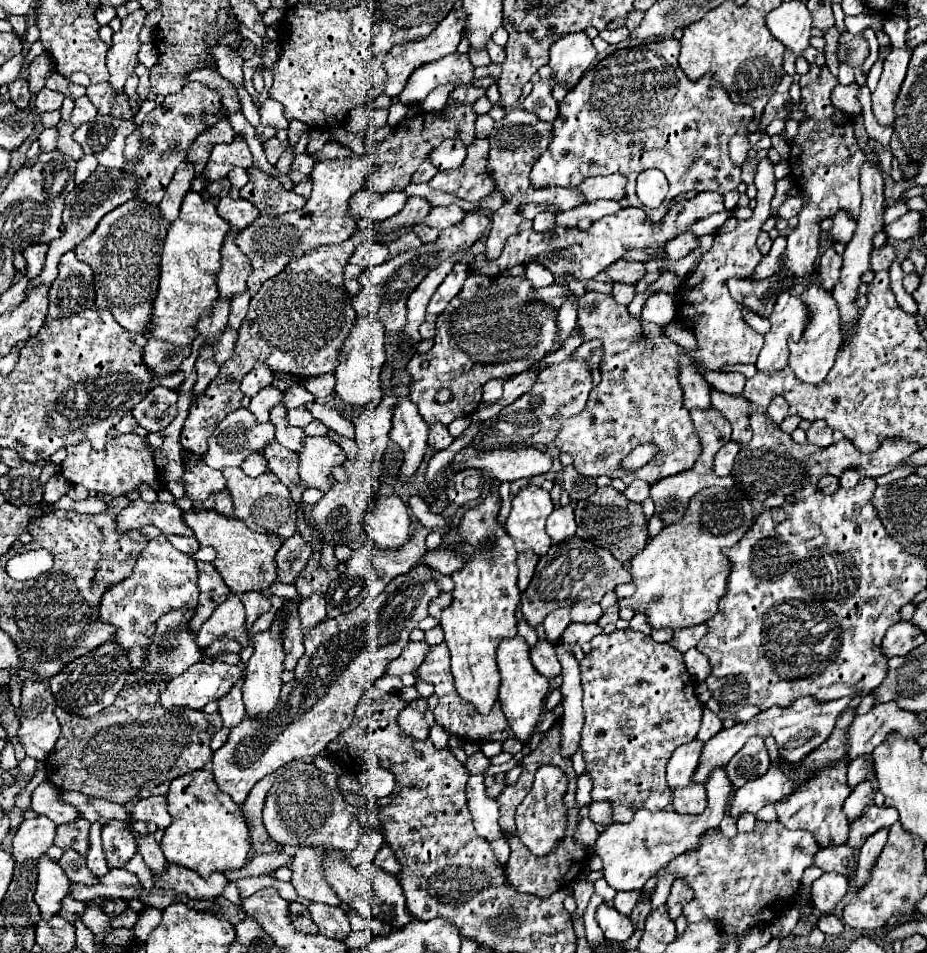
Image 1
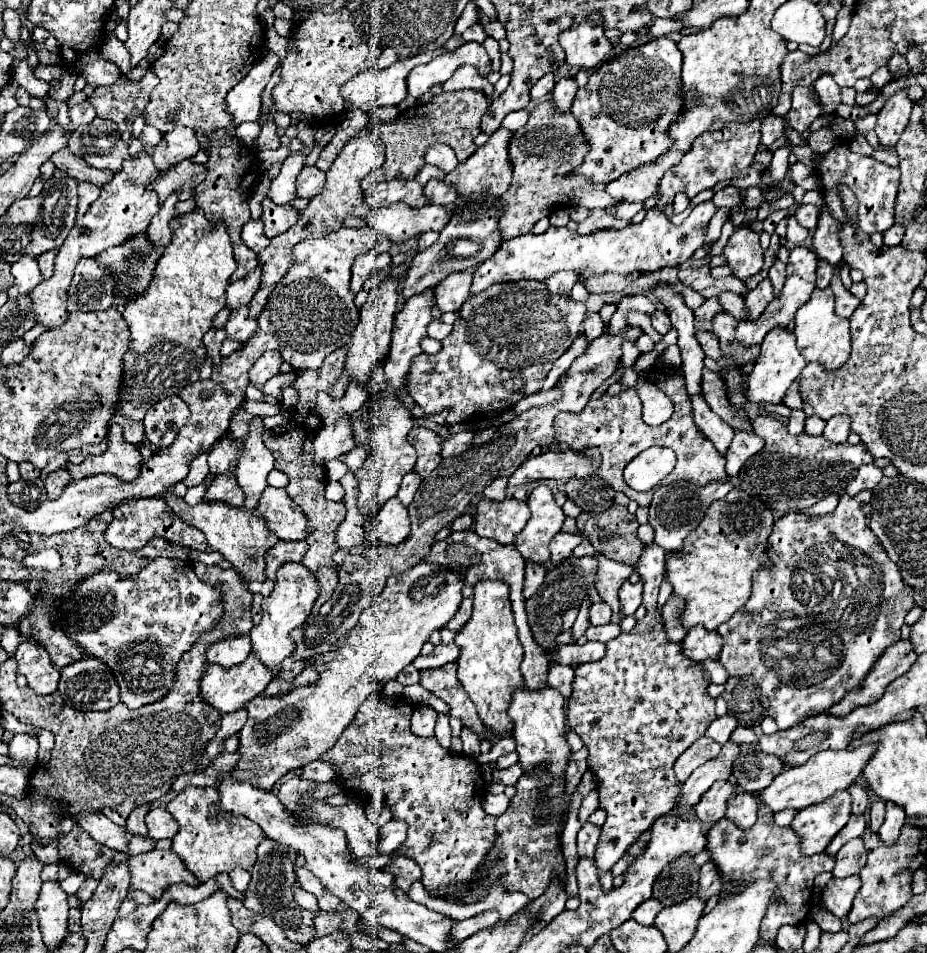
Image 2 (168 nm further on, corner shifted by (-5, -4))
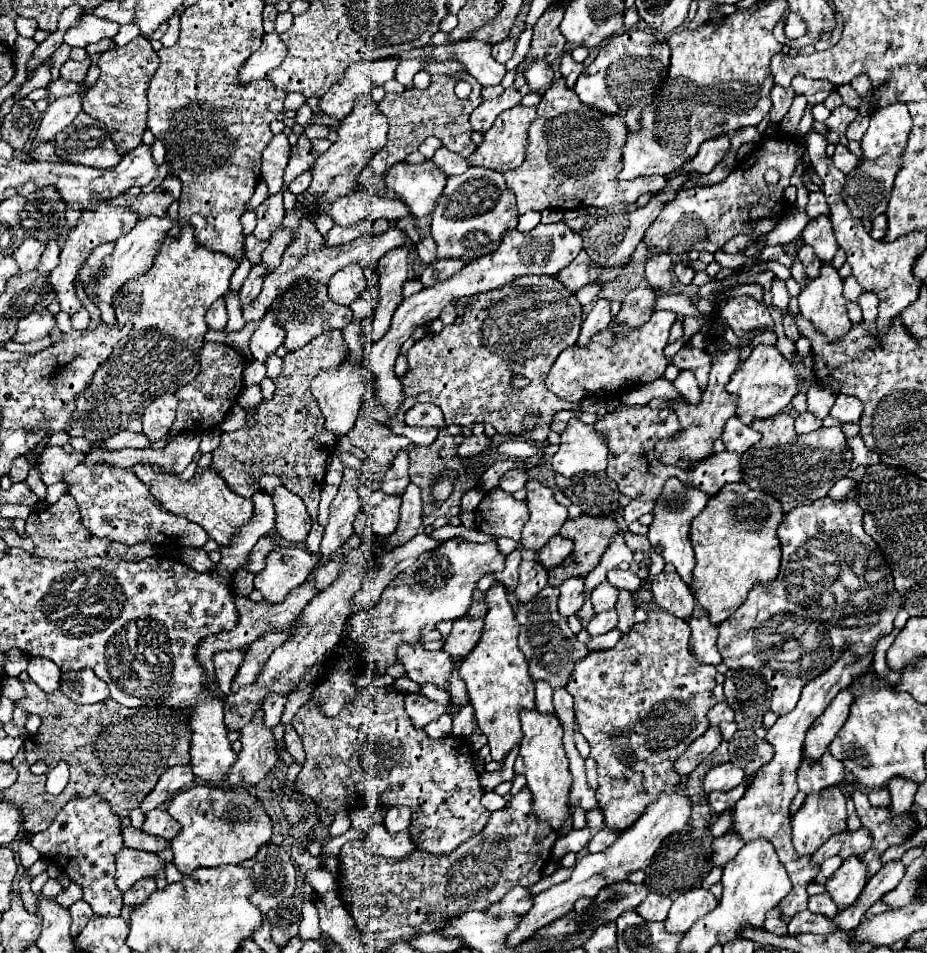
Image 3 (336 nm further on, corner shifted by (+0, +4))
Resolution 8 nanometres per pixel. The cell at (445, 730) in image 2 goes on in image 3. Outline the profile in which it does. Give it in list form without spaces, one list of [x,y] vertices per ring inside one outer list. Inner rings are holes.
[[[449,714],[439,716],[435,722],[431,722],[431,724],[425,726],[425,732],[427,732],[431,738],[449,736],[449,734],[451,734],[451,716],[449,716]]]

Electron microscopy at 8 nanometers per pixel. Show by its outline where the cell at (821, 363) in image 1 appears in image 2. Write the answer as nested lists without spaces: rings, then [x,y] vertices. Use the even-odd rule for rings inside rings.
[[[830,288],[812,292],[812,298],[796,312],[796,346],[806,362],[820,362],[826,370],[840,368],[850,358],[850,330],[848,320],[834,312],[834,292]]]

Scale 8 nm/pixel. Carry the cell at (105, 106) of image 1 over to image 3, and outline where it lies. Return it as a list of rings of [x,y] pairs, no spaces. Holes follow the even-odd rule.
[[[137,38],[131,40],[127,46],[117,46],[107,50],[99,58],[99,78],[97,82],[83,94],[83,112],[103,120],[119,154],[131,152],[131,148],[141,144],[141,134],[145,132],[145,118],[147,118],[147,84],[159,66],[159,58],[151,48],[149,40]]]

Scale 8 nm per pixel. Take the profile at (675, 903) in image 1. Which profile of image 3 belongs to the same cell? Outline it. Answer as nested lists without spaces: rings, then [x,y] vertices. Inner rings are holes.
[[[727,832],[721,838],[713,840],[713,854],[711,854],[711,864],[713,866],[725,866],[731,858],[737,856],[737,852],[743,848],[743,842],[739,840],[739,836],[735,836],[735,832]]]

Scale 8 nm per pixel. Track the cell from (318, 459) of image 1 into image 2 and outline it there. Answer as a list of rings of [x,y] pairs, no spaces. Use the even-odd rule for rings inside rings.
[[[342,414],[332,426],[322,426],[314,440],[314,462],[326,464],[332,458],[340,458],[356,446],[352,432],[352,416]]]

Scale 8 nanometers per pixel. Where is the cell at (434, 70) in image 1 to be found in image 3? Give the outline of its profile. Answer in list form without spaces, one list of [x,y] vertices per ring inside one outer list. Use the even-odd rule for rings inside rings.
[[[403,60],[403,64],[399,64],[399,68],[397,68],[397,72],[395,72],[395,80],[397,80],[399,84],[407,86],[407,84],[411,84],[413,76],[415,76],[419,70],[423,70],[427,64],[431,64],[431,62],[435,62],[435,60]]]

